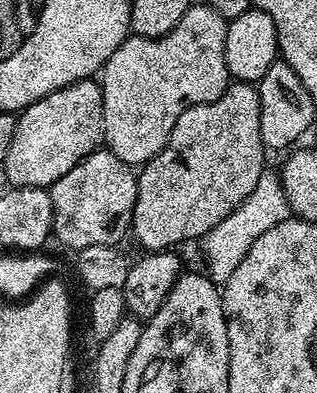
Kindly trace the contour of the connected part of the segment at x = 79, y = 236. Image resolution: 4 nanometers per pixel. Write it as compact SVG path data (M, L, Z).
M106 149L92 151L49 188L53 205L51 230L54 238L72 247L75 253L89 245L114 247L122 244L122 239L126 235L128 238L131 231L138 184L132 164L121 161L121 157Z

